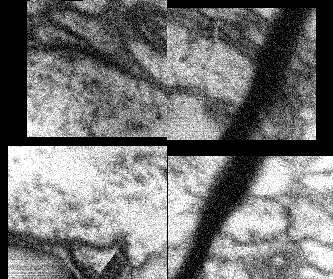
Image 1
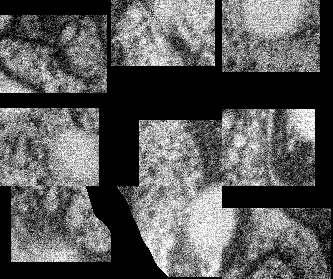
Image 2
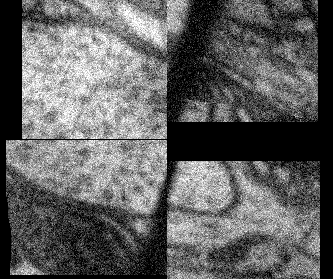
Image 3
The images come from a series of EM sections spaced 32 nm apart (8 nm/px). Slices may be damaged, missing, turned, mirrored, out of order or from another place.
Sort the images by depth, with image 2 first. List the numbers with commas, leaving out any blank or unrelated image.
2, 3, 1

